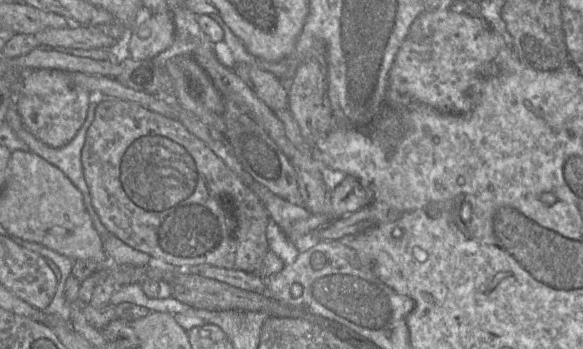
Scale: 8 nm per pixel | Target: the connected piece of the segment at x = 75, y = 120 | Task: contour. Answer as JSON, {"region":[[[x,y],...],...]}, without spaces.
{"region":[[[36,69],[25,73],[22,88],[18,94],[17,112],[22,118],[28,131],[44,144],[60,148],[68,144],[82,127],[90,105],[90,92],[76,85],[72,78],[72,72],[58,69]]]}

